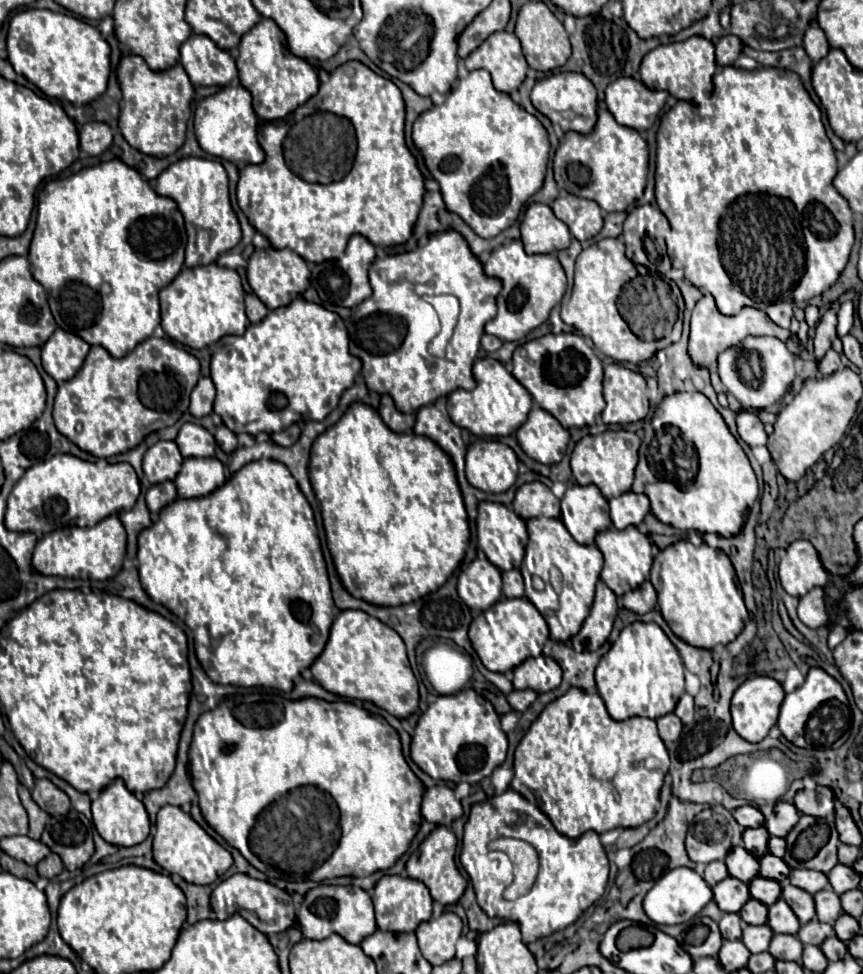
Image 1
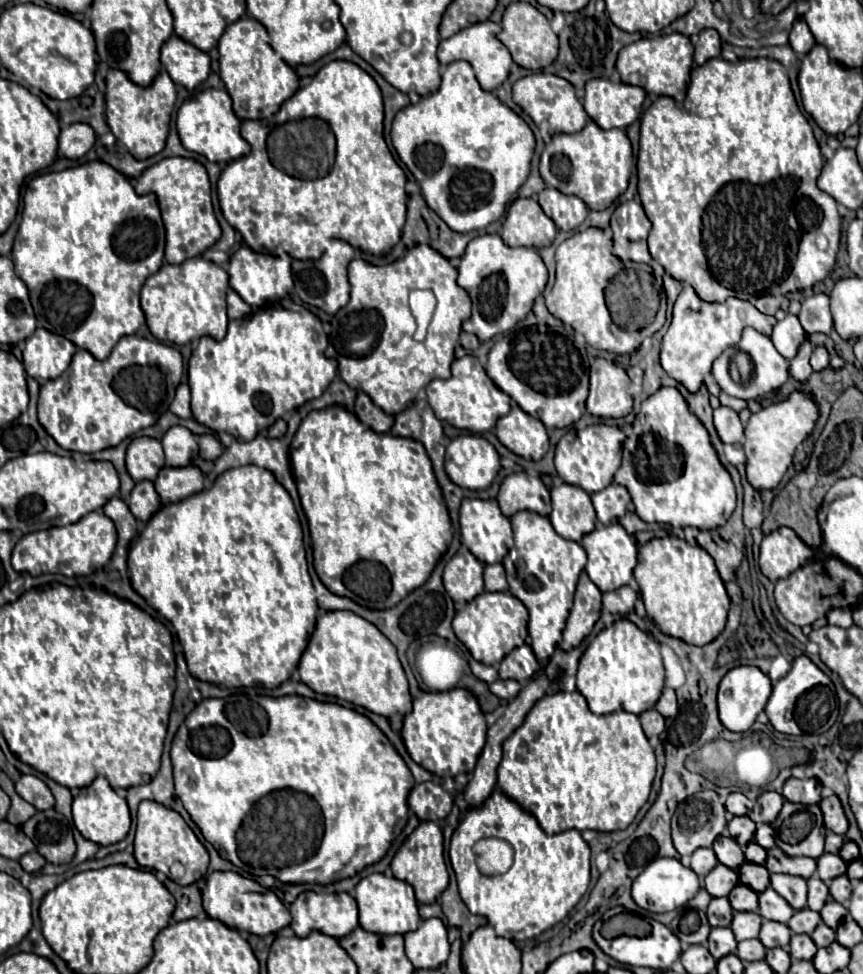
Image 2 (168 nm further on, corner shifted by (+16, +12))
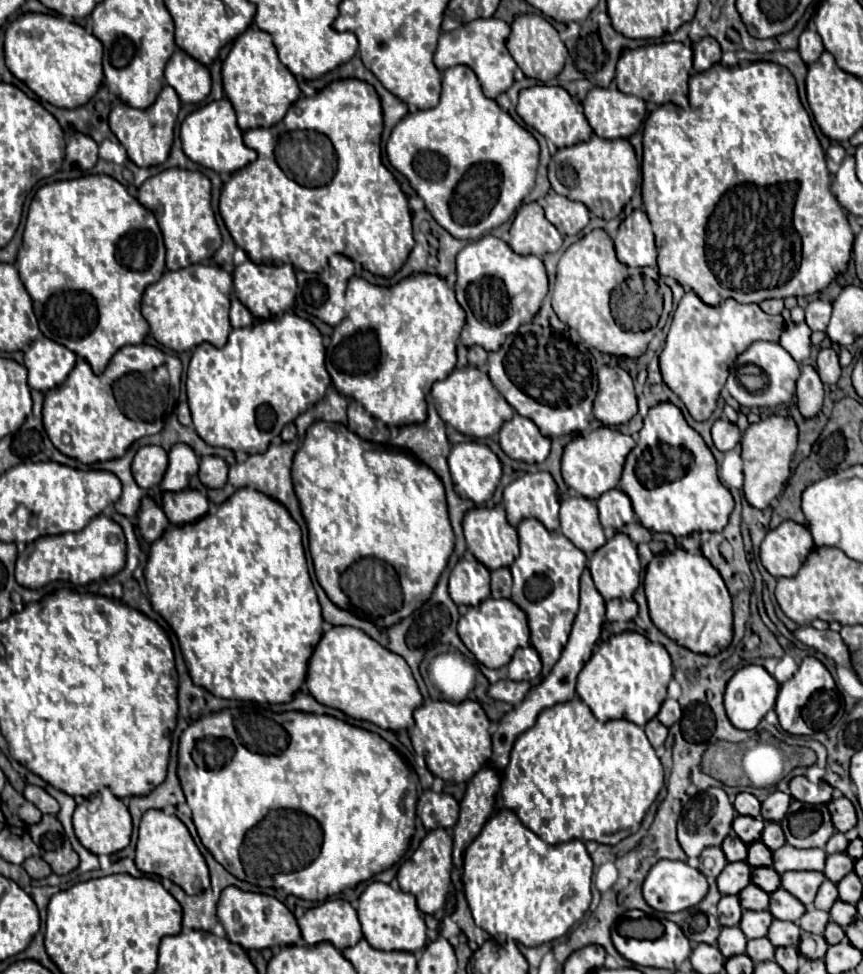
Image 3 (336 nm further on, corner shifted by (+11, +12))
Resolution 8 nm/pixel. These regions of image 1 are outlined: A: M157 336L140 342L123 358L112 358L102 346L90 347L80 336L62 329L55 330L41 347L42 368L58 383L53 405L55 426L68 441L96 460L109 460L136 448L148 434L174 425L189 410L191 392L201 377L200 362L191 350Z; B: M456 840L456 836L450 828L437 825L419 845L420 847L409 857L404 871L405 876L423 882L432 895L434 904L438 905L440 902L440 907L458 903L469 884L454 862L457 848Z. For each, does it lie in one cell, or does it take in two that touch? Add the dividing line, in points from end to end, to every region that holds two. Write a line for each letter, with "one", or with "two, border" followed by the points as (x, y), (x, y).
A: two, border (90, 347), (79, 370), (70, 379), (58, 383)
B: one

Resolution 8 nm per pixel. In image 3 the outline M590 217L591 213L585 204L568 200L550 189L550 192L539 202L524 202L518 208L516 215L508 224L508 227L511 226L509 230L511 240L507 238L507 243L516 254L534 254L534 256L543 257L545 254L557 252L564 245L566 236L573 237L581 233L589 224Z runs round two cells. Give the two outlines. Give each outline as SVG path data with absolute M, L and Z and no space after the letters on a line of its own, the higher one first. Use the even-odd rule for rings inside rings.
M550 189L546 196L539 201L544 214L561 233L562 237L573 237L581 233L589 224L591 213L582 202L568 200Z
M538 201L522 203L509 222L510 226L511 240L507 238L507 243L516 254L543 257L557 252L565 243L561 233L547 220Z

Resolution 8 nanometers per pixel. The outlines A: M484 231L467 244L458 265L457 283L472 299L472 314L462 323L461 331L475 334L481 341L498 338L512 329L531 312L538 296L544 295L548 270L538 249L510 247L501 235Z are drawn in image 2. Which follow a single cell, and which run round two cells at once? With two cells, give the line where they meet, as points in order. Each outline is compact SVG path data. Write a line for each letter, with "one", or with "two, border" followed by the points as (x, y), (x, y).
A: one

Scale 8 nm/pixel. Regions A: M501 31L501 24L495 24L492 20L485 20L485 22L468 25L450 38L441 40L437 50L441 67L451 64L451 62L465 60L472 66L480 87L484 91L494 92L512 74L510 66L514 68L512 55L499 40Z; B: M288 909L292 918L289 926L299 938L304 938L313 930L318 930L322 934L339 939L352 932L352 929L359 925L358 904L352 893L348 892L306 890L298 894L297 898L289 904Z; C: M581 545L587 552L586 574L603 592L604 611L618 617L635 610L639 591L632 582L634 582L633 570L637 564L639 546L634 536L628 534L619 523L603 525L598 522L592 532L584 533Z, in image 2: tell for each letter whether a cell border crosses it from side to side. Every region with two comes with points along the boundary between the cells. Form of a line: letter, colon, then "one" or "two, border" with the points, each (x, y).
A: one
B: one
C: two, border (631, 584), (621, 585), (616, 589), (603, 592)

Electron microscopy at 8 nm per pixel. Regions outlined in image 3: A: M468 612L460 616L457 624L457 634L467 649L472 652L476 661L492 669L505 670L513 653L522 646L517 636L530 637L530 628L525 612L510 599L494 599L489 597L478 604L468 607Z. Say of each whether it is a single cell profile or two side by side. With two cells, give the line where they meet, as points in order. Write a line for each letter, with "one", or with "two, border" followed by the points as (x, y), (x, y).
A: one

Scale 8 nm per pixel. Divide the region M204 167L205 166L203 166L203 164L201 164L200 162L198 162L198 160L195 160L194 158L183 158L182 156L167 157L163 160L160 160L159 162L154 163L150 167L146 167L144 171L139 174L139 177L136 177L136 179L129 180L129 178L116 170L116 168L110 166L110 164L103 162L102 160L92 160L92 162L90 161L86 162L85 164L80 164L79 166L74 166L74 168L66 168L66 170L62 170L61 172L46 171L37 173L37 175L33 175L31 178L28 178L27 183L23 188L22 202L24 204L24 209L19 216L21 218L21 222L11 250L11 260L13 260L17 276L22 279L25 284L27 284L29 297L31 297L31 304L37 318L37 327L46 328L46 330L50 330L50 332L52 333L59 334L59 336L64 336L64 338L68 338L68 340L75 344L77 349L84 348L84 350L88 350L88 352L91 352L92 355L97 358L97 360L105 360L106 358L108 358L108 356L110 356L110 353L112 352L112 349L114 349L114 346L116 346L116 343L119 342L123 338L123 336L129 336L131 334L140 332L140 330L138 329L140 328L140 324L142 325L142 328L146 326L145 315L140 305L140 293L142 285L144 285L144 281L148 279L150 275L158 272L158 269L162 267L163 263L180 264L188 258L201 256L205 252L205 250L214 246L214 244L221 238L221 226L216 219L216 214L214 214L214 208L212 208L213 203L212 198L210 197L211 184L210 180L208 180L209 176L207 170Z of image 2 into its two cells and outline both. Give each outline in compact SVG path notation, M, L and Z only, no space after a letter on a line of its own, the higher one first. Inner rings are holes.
M167 157L146 167L132 180L137 194L153 193L158 199L166 230L165 263L180 264L188 258L201 256L221 238L221 226L212 208L211 184L204 167L194 158Z
M92 160L92 162L74 166L74 168L66 168L61 172L37 173L28 178L22 196L24 209L19 216L21 222L11 250L11 260L13 260L17 276L27 284L31 304L37 318L37 327L46 328L52 333L64 336L74 343L77 349L84 348L91 352L97 360L105 360L123 336L140 332L138 329L140 324L142 328L146 326L145 315L140 305L141 288L144 281L150 275L158 272L158 269L165 263L166 230L157 197L153 193L137 194L132 180L102 160Z

